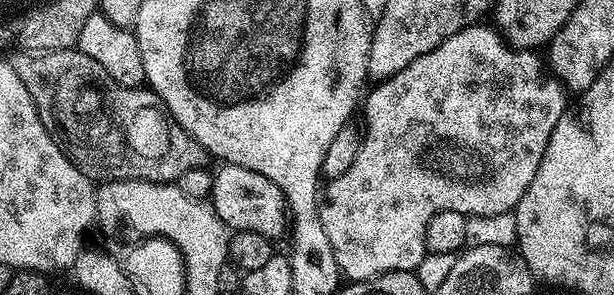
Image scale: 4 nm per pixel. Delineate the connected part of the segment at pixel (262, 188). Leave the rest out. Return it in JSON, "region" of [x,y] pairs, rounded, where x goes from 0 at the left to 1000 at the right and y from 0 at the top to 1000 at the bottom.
{"region":[[[363,556],[360,569],[349,586],[345,705],[350,729],[376,780],[417,783],[432,803],[451,807],[451,790],[463,776],[459,644],[450,620],[430,607],[430,593],[404,580],[404,566]]]}

